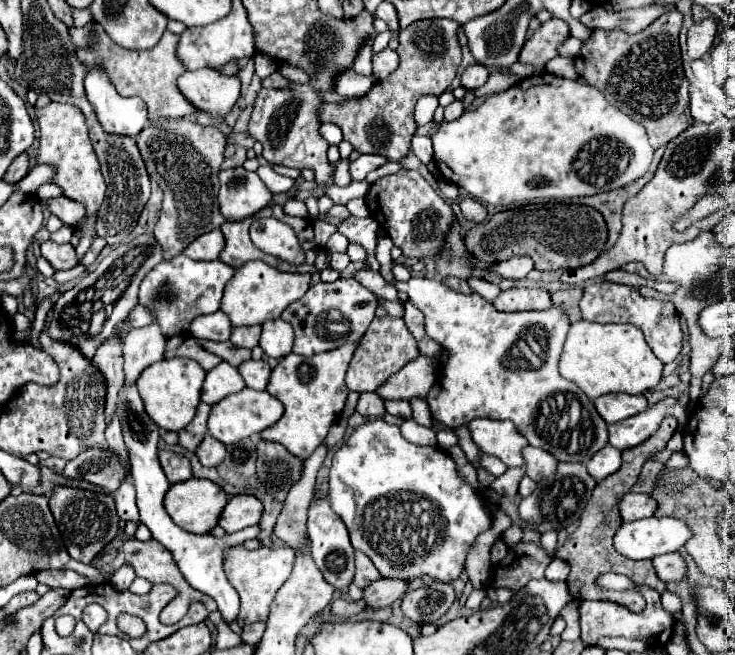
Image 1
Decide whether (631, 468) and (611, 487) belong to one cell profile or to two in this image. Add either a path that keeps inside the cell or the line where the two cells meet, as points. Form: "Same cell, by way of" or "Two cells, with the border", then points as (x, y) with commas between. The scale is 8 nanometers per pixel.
Same cell, by way of (619, 477)

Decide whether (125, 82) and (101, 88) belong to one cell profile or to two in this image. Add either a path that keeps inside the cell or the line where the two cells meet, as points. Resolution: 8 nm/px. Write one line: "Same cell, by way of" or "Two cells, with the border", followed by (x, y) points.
Two cells, with the border (88, 70), (96, 66), (103, 67), (109, 81), (120, 92), (121, 97), (141, 98), (142, 102), (146, 103), (149, 120)

